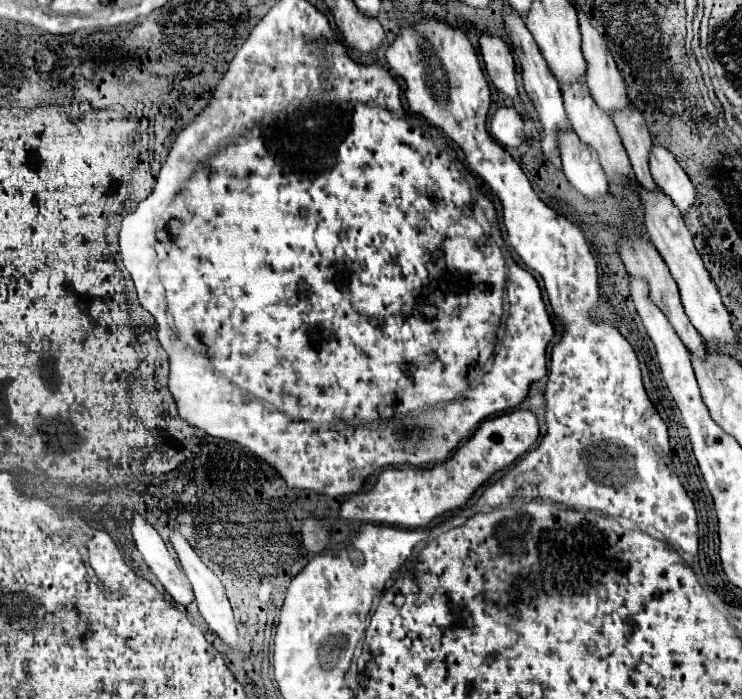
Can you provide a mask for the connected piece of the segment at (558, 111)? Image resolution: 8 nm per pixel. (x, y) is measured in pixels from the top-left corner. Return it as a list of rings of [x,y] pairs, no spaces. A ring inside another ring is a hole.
[[[504,4],[502,8],[502,16],[504,16],[504,26],[506,26],[506,34],[510,38],[510,44],[518,56],[518,62],[522,66],[522,84],[524,84],[524,90],[526,94],[530,96],[538,116],[540,116],[540,122],[544,126],[544,138],[542,138],[542,150],[546,154],[546,158],[556,166],[556,168],[562,168],[560,164],[560,152],[558,152],[558,142],[556,142],[556,130],[566,130],[568,128],[568,116],[566,116],[566,110],[564,110],[564,104],[562,104],[562,94],[560,94],[560,86],[558,86],[558,80],[554,78],[554,74],[550,72],[546,60],[540,56],[540,48],[536,44],[536,40],[532,38],[530,30],[526,28],[524,20],[508,6]]]

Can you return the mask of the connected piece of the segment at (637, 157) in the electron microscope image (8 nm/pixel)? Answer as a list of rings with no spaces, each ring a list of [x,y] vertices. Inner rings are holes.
[[[630,102],[630,108],[622,108],[622,112],[614,112],[612,116],[616,130],[622,138],[622,144],[630,156],[630,164],[634,168],[636,180],[648,188],[654,190],[654,180],[648,170],[648,154],[652,148],[652,138],[646,128],[646,122],[640,114],[640,110]]]

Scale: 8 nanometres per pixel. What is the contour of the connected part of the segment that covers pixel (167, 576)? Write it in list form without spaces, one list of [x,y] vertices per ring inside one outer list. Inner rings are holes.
[[[138,512],[132,514],[132,538],[136,548],[140,550],[144,562],[162,582],[166,592],[180,604],[188,606],[194,600],[192,586],[180,568],[178,560],[166,548],[164,540],[158,536],[154,526],[150,526]]]

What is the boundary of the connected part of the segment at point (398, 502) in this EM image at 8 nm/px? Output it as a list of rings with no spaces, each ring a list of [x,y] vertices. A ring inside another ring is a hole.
[[[514,410],[480,424],[480,428],[458,448],[458,452],[432,468],[386,470],[380,474],[374,490],[350,496],[342,508],[342,520],[376,522],[400,528],[426,528],[436,516],[462,508],[472,494],[516,458],[526,454],[540,434],[538,418],[526,410]]]

